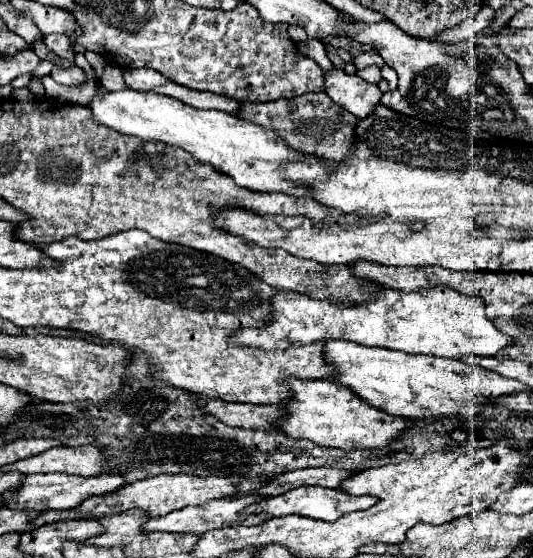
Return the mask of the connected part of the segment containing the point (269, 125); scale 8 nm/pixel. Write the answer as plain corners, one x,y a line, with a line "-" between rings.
326,92
302,94
292,100
274,100
274,102
244,102
242,114
234,114
242,120
250,120
266,130
274,130
290,148
316,158
342,160
354,148
354,126
356,120
350,112
342,110
336,102
330,100

